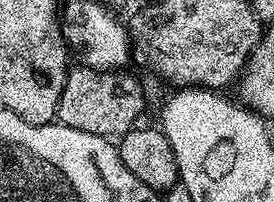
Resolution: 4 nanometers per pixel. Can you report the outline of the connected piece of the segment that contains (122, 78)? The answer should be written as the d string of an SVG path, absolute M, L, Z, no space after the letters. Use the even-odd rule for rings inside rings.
M75 65L66 76L60 92L57 121L80 132L92 132L107 140L117 139L135 129L138 117L146 106L146 94L142 86L127 72L116 70L93 70L90 66Z

